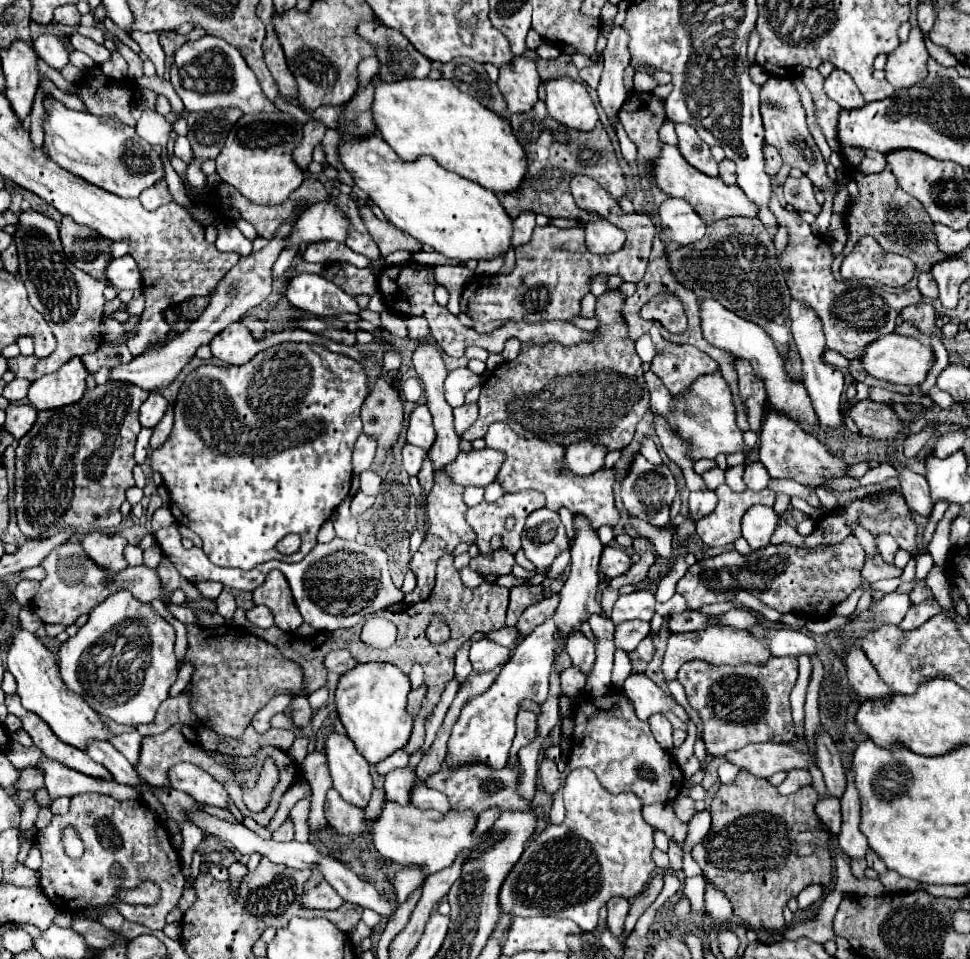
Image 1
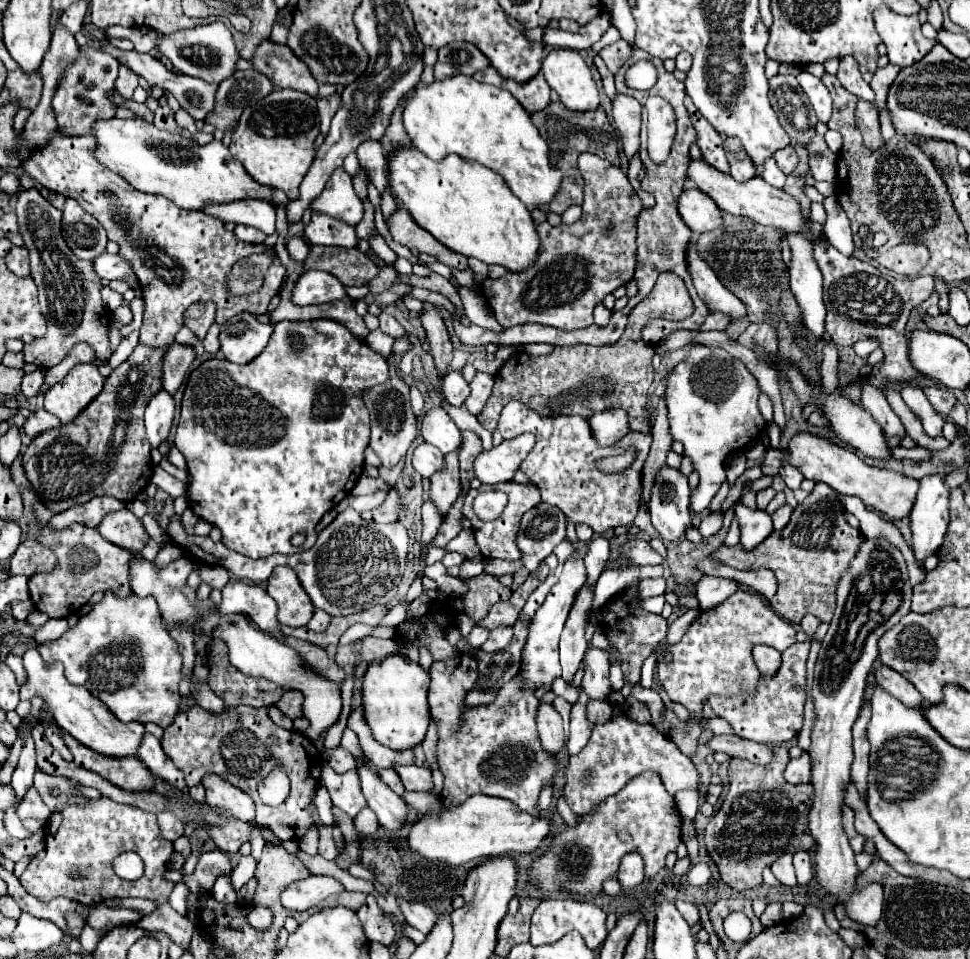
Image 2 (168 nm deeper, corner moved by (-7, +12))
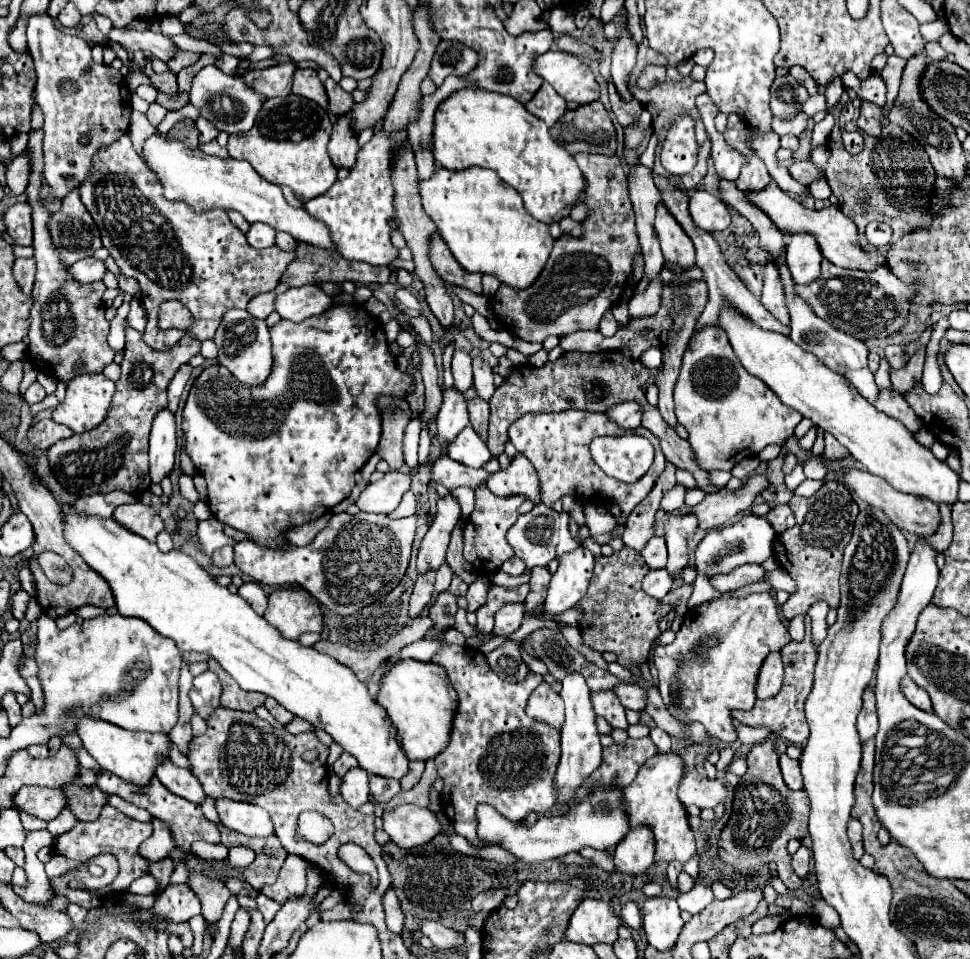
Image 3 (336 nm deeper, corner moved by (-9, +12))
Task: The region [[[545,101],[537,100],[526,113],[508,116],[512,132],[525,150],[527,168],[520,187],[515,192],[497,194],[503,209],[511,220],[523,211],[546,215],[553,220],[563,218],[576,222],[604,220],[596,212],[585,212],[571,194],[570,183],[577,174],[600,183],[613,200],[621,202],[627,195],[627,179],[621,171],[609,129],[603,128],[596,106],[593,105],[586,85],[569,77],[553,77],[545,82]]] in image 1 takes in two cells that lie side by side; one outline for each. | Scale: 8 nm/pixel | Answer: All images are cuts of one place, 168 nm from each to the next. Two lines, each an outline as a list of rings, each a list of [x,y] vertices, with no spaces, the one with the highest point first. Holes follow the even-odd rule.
[[[553,77],[545,82],[545,106],[557,123],[577,131],[590,132],[600,123],[586,85],[569,77]]]
[[[537,100],[535,106],[526,113],[508,116],[512,132],[525,150],[527,168],[520,187],[515,192],[497,194],[503,209],[511,220],[523,211],[546,215],[553,220],[563,218],[576,222],[598,222],[604,220],[596,212],[585,212],[571,194],[570,183],[577,174],[585,175],[600,183],[613,200],[621,202],[627,195],[627,179],[621,171],[619,157],[615,153],[609,129],[598,123],[590,132],[582,132],[557,123],[547,112],[545,102]]]

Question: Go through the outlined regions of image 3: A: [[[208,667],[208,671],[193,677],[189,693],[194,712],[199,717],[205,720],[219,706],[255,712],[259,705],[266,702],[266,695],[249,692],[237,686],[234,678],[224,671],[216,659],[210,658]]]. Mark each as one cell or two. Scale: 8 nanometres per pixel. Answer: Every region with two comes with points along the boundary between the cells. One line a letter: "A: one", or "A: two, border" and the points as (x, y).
A: two, border (209, 670), (218, 677), (220, 683), (221, 690), (218, 701), (220, 705)

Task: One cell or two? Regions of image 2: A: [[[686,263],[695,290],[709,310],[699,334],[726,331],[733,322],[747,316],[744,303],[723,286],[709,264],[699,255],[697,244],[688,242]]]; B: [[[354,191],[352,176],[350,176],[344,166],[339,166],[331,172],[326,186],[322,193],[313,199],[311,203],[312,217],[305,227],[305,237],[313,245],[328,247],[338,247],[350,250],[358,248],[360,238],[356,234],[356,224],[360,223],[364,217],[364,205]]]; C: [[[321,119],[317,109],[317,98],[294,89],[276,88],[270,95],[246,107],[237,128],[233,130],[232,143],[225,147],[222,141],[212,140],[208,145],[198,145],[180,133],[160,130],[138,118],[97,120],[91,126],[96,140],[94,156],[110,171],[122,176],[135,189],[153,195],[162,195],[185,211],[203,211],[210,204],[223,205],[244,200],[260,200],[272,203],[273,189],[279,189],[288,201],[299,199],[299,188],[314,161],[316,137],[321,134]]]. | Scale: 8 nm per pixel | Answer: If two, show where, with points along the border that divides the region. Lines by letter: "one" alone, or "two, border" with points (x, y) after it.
A: two, border (709, 310), (724, 312), (733, 321)
B: two, border (313, 211), (317, 210), (335, 218), (342, 218), (346, 222), (355, 225)
C: two, border (229, 147), (230, 155), (252, 177), (258, 182), (273, 188)

